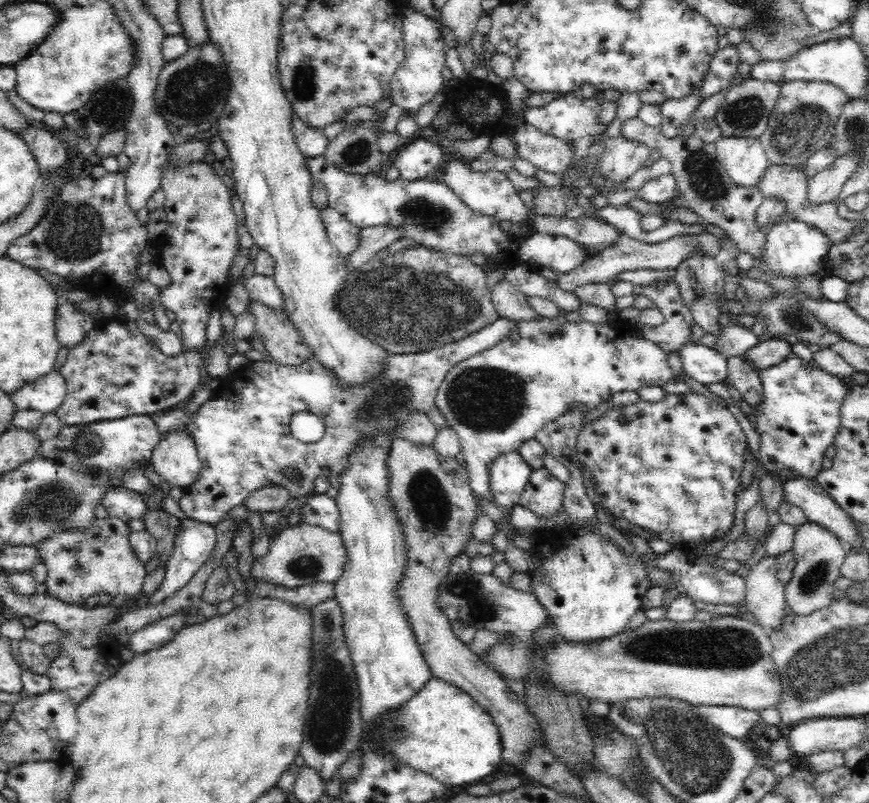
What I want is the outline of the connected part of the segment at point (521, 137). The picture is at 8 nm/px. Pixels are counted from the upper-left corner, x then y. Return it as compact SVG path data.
M526 122L516 126L510 139L516 143L515 156L532 163L537 170L560 174L572 165L572 140L563 140L558 136L543 133Z

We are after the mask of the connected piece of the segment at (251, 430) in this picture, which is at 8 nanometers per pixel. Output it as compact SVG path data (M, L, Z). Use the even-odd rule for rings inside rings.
M498 317L488 326L481 328L462 338L462 340L434 347L429 351L418 351L414 354L395 354L388 358L385 370L377 376L370 377L361 386L343 388L339 378L329 369L319 364L313 356L308 357L298 366L286 366L273 358L263 358L248 362L236 370L231 370L227 378L220 378L218 387L210 399L200 405L193 413L185 408L174 408L163 412L158 420L160 438L167 433L176 433L185 429L196 442L198 457L202 469L194 485L184 489L184 497L180 500L180 509L188 517L215 525L227 516L234 507L242 505L256 490L271 485L285 487L294 499L315 493L315 485L319 476L342 475L348 466L356 443L374 436L376 432L397 432L397 438L402 438L402 430L406 420L414 413L426 413L435 409L435 396L440 388L445 374L458 362L466 360L483 350L494 346L495 343L509 339L515 333L516 322L508 318ZM311 412L325 424L325 434L318 442L304 445L292 436L289 424L293 414ZM292 468L304 478L300 484L291 482L284 477L284 470Z

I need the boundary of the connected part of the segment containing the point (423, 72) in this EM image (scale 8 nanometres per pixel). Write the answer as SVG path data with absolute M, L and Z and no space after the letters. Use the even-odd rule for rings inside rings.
M411 5L402 9L404 58L398 66L386 92L386 99L402 108L402 114L415 112L426 102L430 102L443 86L441 76L447 46L438 24L424 14L415 11Z

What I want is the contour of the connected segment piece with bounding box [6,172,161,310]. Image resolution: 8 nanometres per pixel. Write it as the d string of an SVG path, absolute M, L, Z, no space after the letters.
M120 172L106 173L96 180L90 175L76 180L66 178L47 213L30 233L11 242L6 257L31 269L44 268L52 274L70 278L91 295L100 297L108 293L116 302L129 294L136 300L138 310L146 308L148 302L159 304L160 288L150 281L132 288L136 258L148 244L148 231L126 202L125 186L125 173Z

